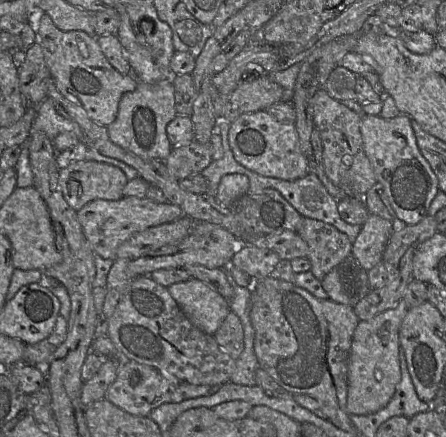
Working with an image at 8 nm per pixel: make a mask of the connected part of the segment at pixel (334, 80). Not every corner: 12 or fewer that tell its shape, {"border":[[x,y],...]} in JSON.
{"border":[[342,66],[329,74],[324,90],[360,117],[355,100],[358,75]]}

